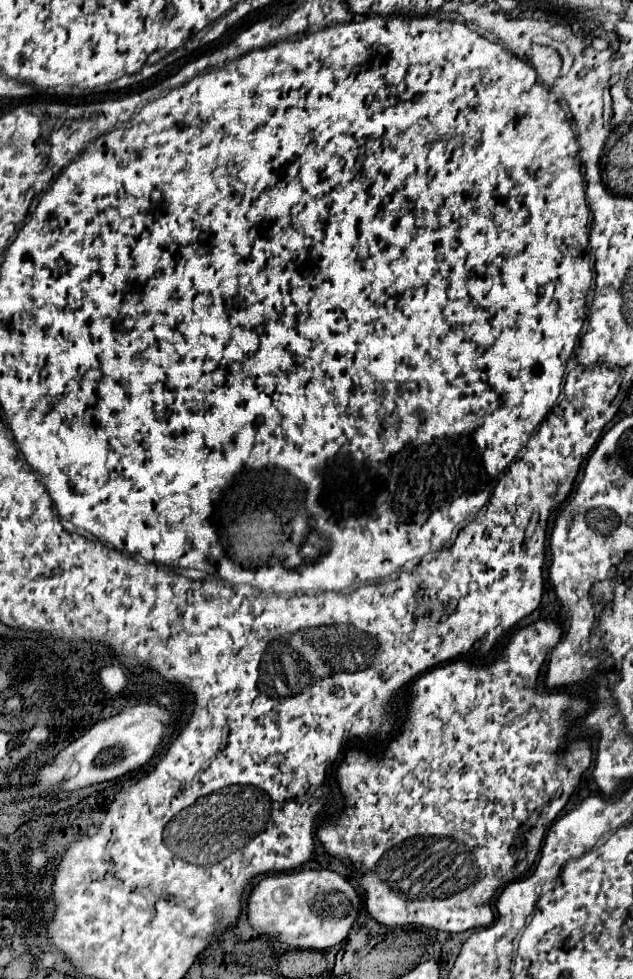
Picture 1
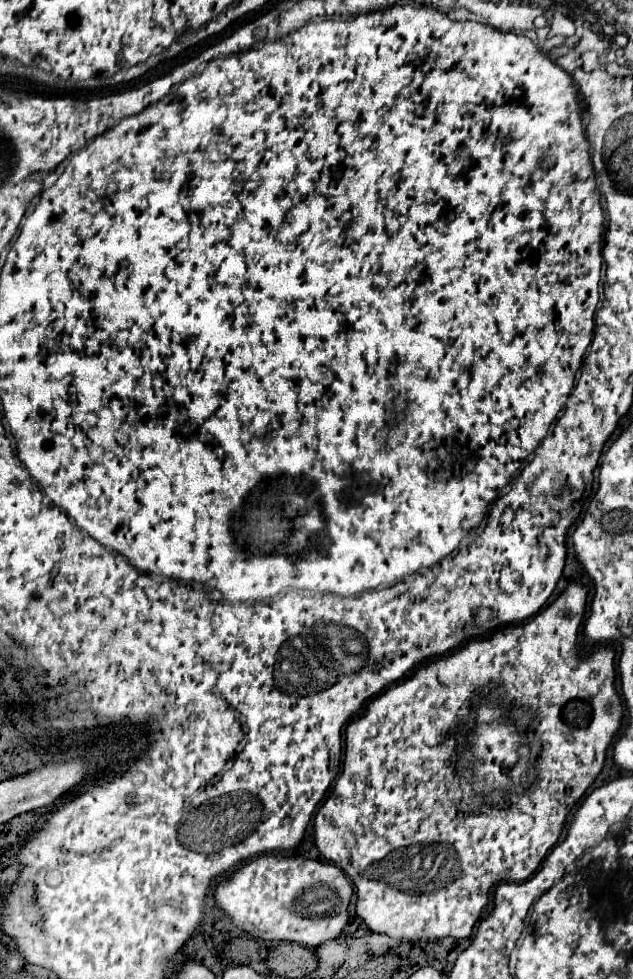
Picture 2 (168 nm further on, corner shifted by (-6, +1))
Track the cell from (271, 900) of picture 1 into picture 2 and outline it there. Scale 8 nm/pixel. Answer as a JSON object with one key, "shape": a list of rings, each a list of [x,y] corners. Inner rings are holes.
{"shape":[[[283,853],[259,855],[237,867],[227,879],[219,881],[213,887],[213,897],[217,907],[225,911],[225,915],[233,921],[235,927],[247,931],[251,937],[257,939],[291,941],[305,947],[317,947],[327,939],[335,939],[341,935],[347,923],[347,905],[351,895],[353,887],[337,865],[321,863],[301,855],[283,855]]]}

